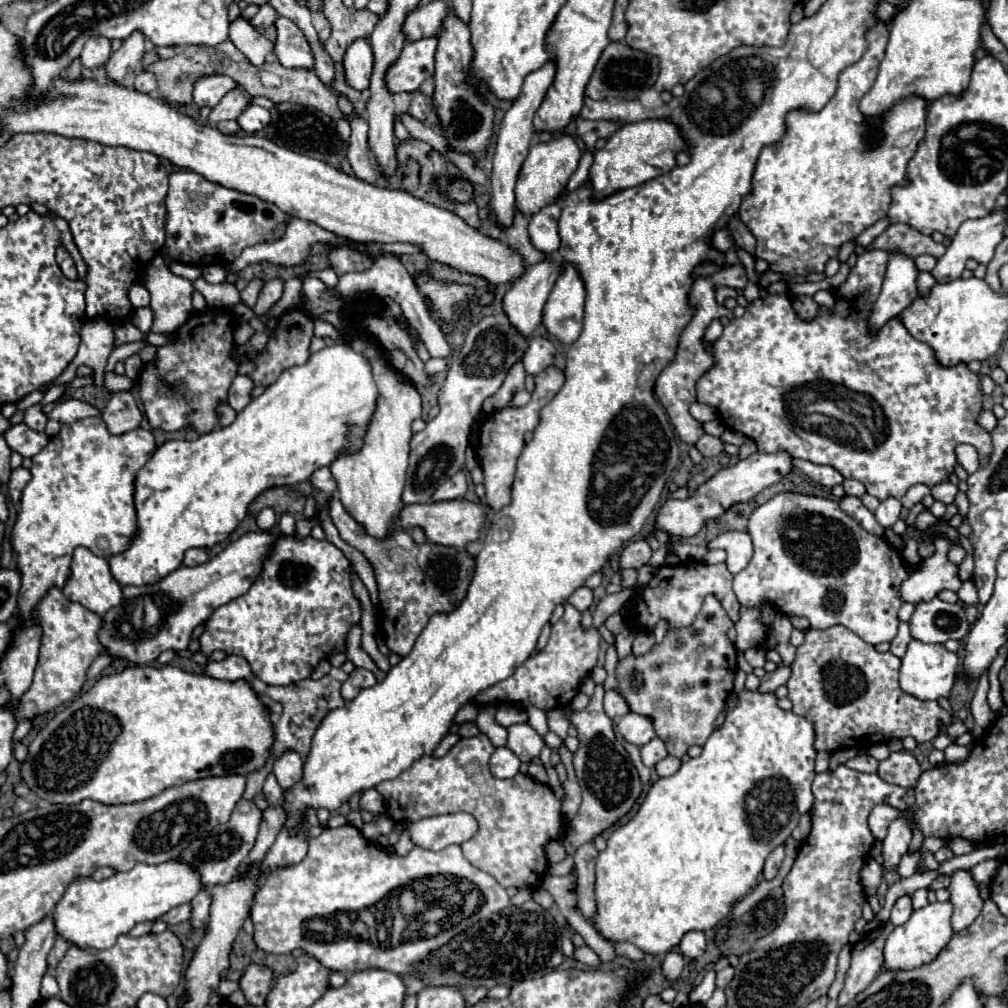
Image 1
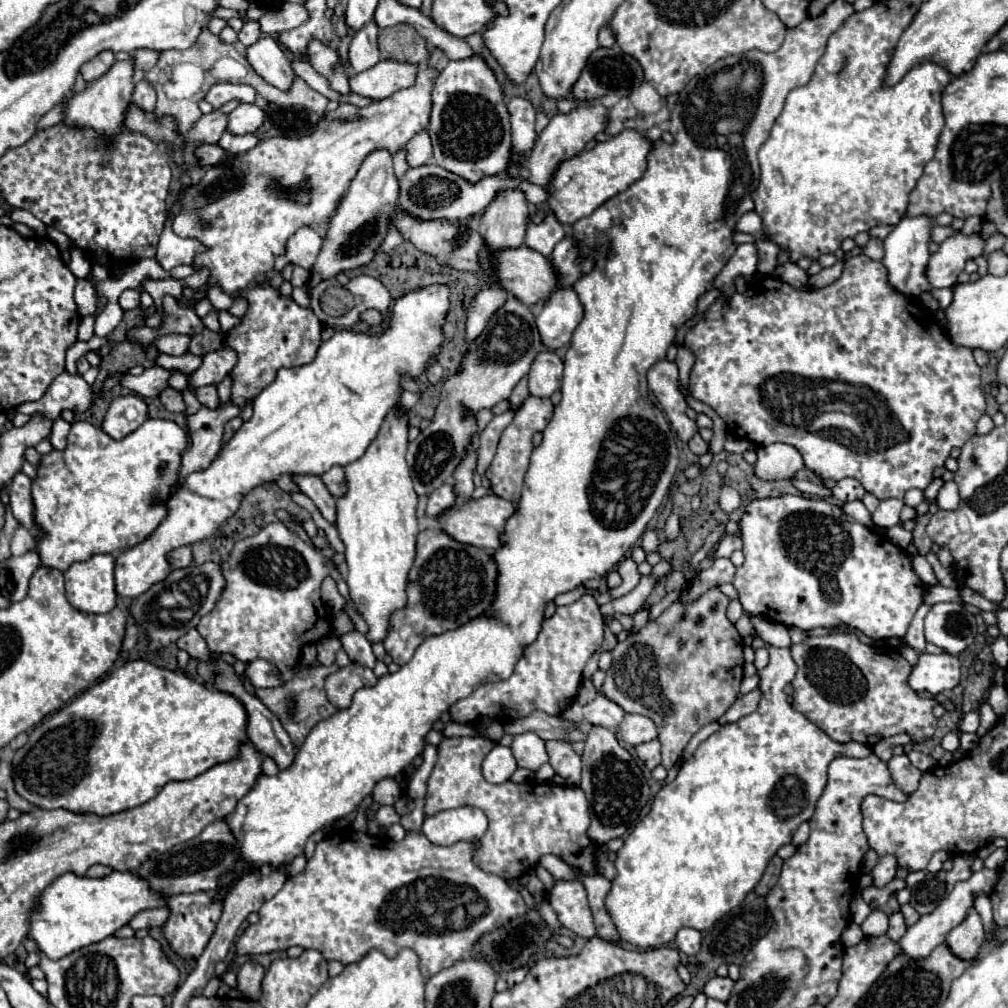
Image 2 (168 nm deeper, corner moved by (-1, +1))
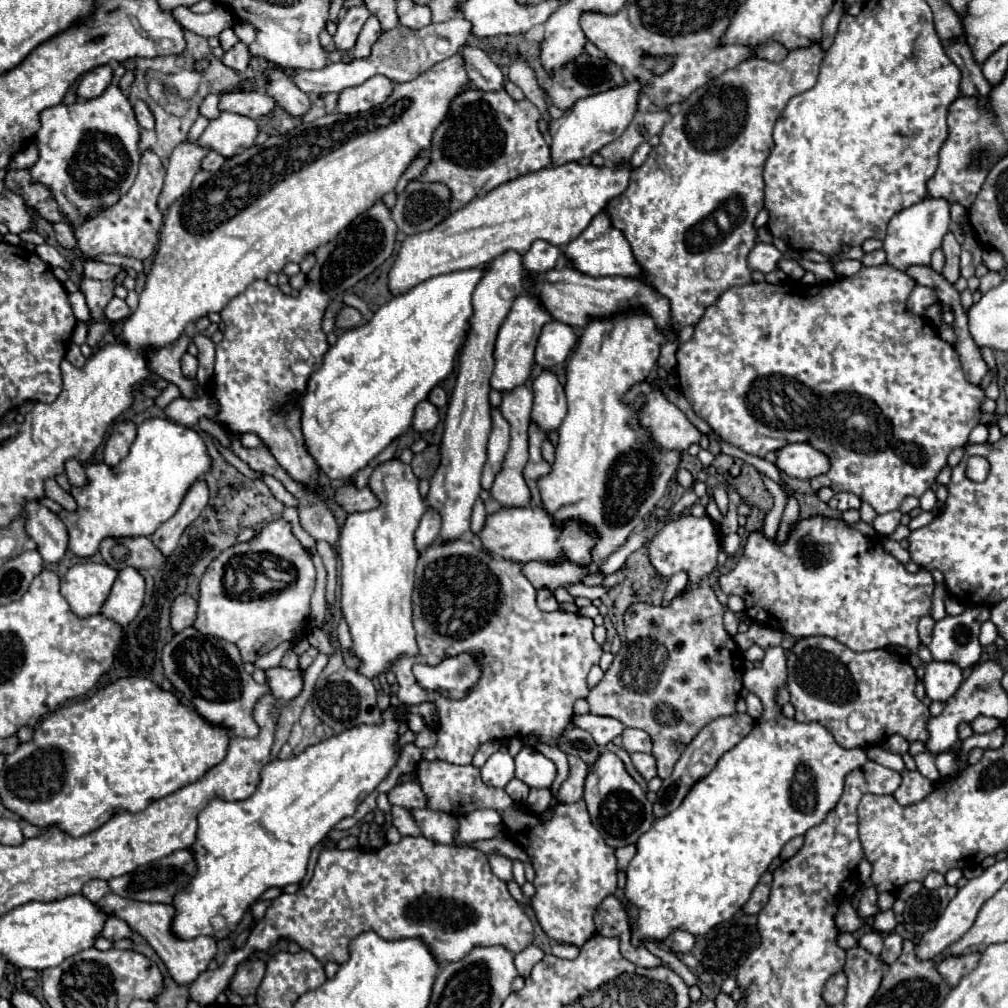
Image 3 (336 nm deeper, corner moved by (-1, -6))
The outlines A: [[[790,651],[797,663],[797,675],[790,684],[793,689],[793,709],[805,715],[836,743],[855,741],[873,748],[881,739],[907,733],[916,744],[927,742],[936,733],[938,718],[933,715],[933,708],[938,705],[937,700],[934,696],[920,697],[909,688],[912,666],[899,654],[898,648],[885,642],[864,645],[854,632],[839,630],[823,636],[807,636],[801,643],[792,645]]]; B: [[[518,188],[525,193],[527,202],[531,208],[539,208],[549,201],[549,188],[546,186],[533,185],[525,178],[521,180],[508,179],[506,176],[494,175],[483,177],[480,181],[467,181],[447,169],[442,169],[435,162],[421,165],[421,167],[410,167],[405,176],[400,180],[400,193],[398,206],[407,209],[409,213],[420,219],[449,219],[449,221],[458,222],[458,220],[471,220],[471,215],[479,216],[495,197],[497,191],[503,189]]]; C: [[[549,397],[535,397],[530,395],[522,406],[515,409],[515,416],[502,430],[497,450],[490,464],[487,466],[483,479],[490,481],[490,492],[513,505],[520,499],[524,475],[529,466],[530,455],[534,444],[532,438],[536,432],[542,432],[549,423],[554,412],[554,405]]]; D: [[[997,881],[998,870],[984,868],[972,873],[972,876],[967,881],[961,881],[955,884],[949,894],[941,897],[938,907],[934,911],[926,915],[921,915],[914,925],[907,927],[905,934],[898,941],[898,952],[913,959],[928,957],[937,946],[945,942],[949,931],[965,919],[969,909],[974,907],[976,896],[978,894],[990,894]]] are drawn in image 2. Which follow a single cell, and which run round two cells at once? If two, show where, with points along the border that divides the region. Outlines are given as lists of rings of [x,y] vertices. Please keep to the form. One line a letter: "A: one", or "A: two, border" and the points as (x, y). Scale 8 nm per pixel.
A: one
B: one
C: one
D: one

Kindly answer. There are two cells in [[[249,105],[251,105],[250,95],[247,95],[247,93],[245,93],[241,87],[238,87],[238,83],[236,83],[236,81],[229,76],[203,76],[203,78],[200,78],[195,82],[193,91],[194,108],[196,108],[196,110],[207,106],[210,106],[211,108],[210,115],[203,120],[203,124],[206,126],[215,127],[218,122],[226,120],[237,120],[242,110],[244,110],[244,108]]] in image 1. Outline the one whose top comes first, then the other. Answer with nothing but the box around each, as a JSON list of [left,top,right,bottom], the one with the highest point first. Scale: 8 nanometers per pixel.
[[193,75,238,110],[203,87,251,127]]

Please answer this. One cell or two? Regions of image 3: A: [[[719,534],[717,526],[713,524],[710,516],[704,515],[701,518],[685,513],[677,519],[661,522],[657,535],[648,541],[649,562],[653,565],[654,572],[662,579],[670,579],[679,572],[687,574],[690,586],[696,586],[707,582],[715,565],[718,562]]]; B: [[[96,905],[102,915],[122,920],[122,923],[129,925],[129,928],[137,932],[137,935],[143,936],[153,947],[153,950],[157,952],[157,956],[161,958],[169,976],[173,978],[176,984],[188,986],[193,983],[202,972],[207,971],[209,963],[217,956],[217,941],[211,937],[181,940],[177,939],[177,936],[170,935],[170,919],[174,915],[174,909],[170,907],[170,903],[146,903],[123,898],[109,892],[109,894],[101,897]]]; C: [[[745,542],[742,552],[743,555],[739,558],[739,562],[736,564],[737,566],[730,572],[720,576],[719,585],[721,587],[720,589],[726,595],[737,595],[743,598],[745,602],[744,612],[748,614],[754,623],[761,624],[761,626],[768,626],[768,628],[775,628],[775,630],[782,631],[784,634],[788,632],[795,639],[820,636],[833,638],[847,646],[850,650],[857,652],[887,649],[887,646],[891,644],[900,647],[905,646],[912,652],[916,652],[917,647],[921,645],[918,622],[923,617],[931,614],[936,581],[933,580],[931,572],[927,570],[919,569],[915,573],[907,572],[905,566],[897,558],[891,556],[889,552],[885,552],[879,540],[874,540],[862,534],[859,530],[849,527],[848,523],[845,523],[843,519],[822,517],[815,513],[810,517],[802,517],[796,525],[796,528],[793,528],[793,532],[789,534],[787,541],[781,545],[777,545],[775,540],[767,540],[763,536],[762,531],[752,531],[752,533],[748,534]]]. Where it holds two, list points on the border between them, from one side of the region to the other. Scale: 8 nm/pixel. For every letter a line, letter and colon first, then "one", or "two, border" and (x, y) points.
A: one
B: one
C: one

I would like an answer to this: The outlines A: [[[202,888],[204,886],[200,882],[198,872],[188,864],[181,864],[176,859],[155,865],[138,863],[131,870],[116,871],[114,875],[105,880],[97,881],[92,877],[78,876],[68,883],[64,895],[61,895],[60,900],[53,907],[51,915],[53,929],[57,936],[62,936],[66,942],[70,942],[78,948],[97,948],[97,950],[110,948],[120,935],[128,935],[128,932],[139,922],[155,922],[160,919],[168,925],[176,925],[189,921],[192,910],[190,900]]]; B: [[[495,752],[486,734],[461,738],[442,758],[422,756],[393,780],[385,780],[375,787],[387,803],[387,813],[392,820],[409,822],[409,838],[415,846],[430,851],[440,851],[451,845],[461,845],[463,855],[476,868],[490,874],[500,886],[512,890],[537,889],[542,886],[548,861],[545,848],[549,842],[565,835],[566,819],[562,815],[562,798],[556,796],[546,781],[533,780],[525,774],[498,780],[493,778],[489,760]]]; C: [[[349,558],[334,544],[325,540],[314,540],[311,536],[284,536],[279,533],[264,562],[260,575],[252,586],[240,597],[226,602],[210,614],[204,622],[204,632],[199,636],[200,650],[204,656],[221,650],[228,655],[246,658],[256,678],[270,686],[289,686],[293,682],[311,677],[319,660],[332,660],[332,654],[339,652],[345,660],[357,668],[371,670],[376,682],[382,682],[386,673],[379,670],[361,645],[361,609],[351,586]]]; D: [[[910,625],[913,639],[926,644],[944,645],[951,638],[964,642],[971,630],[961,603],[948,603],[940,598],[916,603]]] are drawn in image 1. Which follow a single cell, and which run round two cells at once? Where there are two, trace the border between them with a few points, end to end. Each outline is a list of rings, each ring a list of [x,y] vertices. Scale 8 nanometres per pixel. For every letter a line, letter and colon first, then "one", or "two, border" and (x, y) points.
A: two, border (189, 903), (185, 902), (176, 905), (158, 918)
B: two, border (409, 823), (431, 815), (468, 812), (478, 827), (473, 836), (461, 845)
C: two, border (358, 623), (354, 623), (347, 630), (343, 655)
D: one

